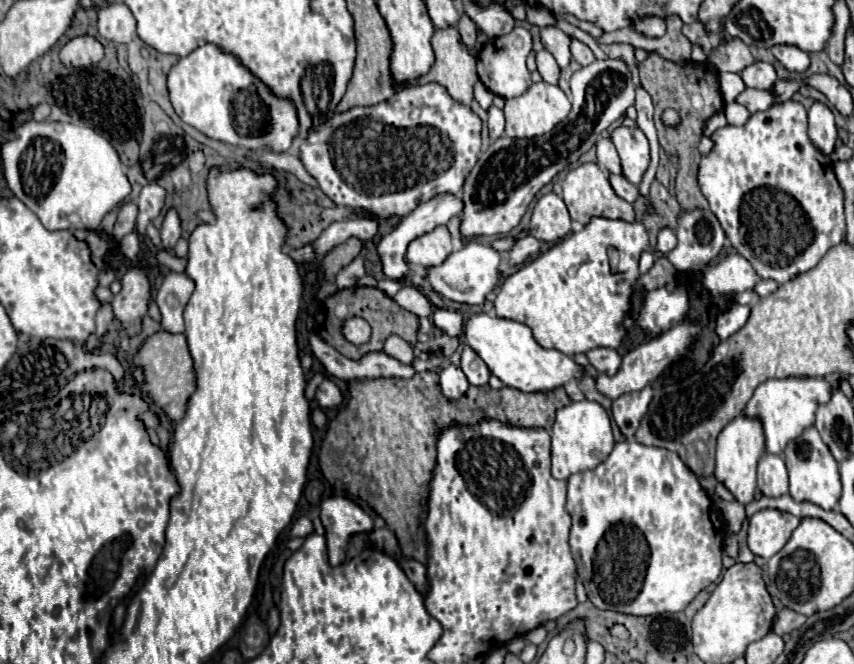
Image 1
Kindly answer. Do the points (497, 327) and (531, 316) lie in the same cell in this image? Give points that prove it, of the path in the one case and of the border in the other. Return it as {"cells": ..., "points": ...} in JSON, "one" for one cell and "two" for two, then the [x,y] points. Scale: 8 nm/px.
{"cells":"two","points":[[493,313],[500,318],[515,320],[529,326],[536,342],[540,346],[555,348],[562,352],[562,354],[566,354],[566,356],[574,357]]}

